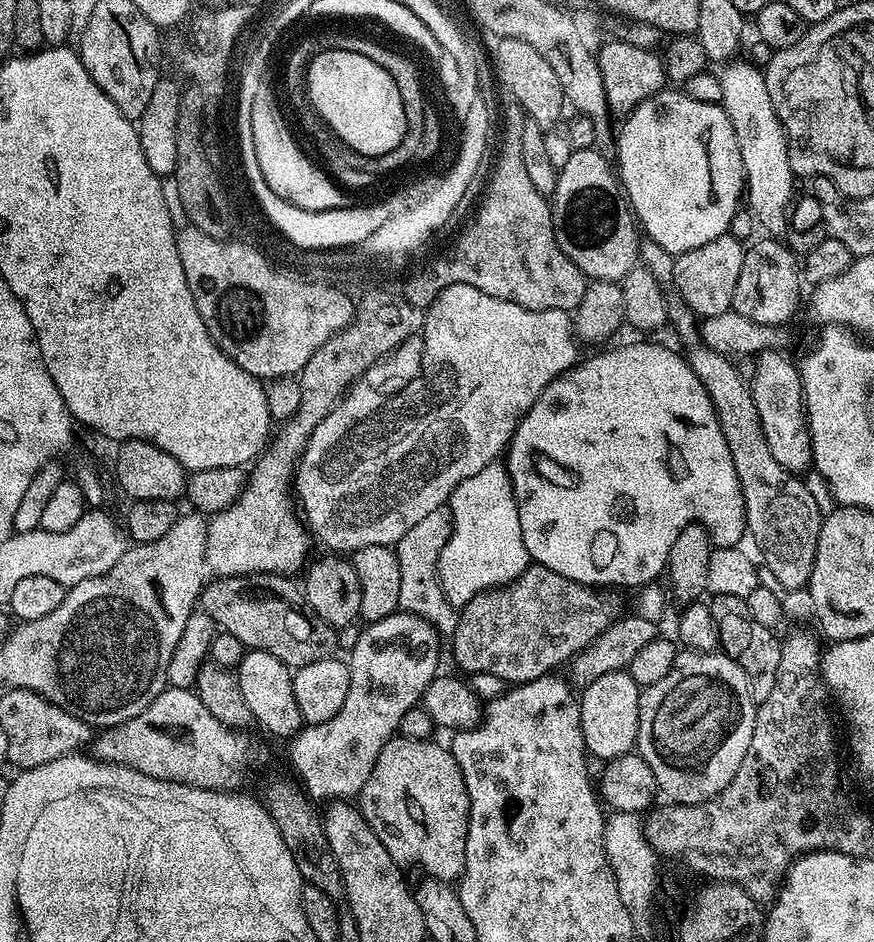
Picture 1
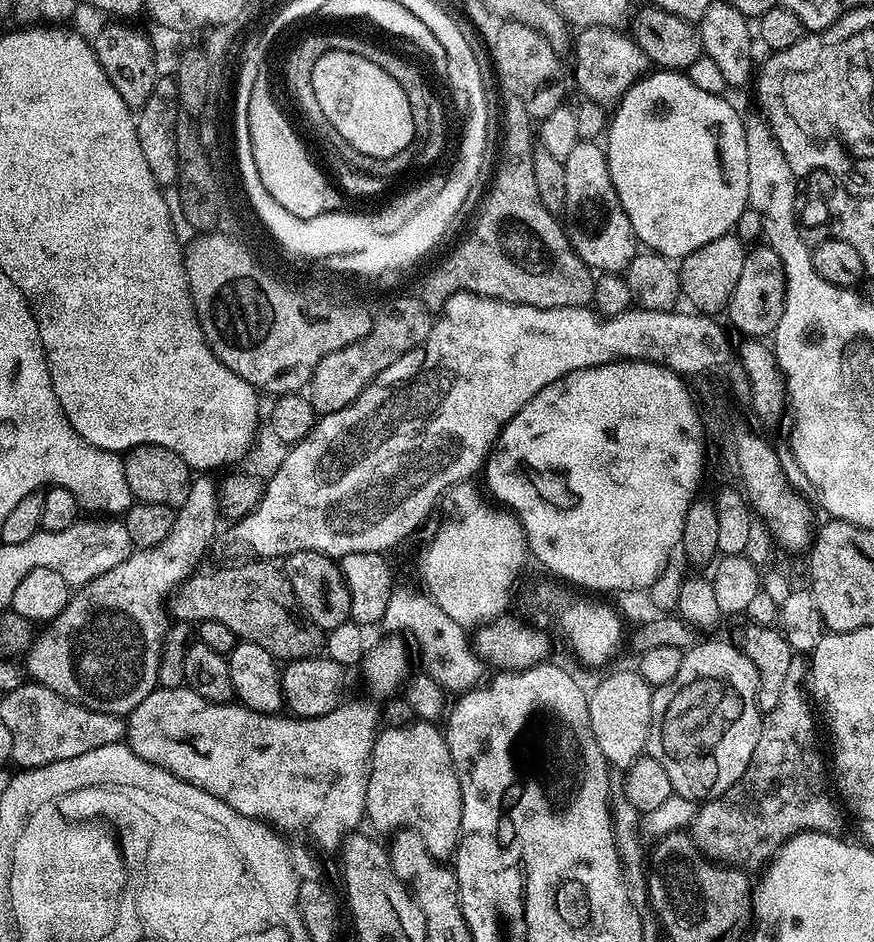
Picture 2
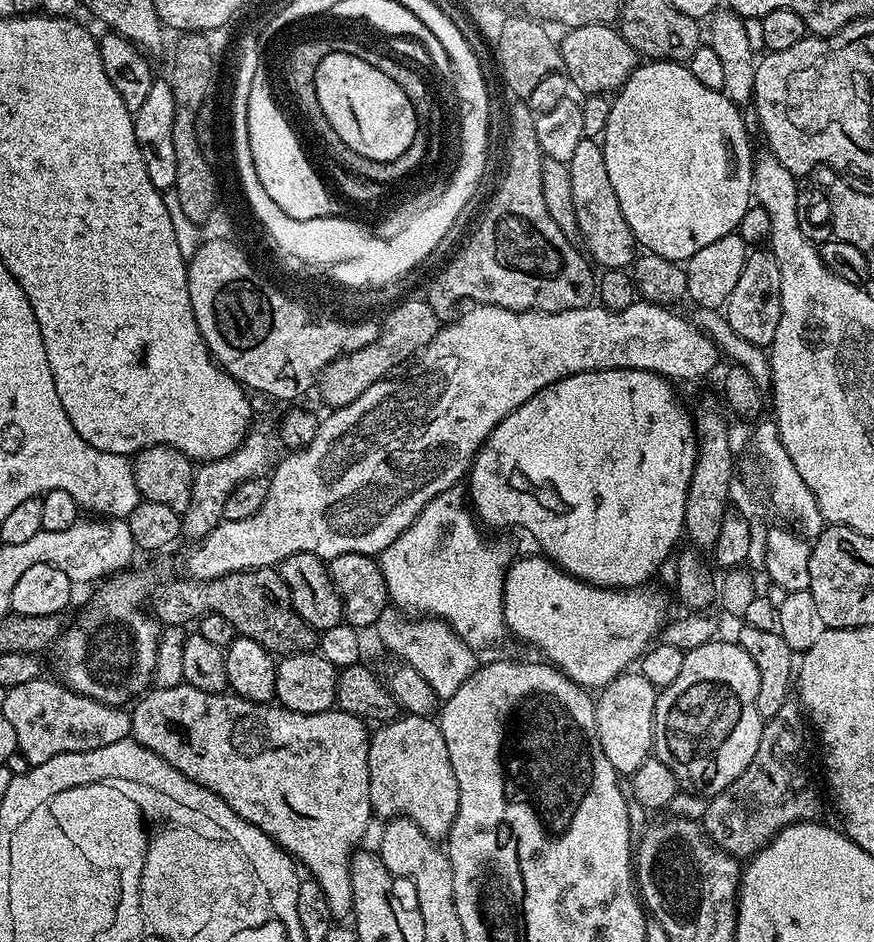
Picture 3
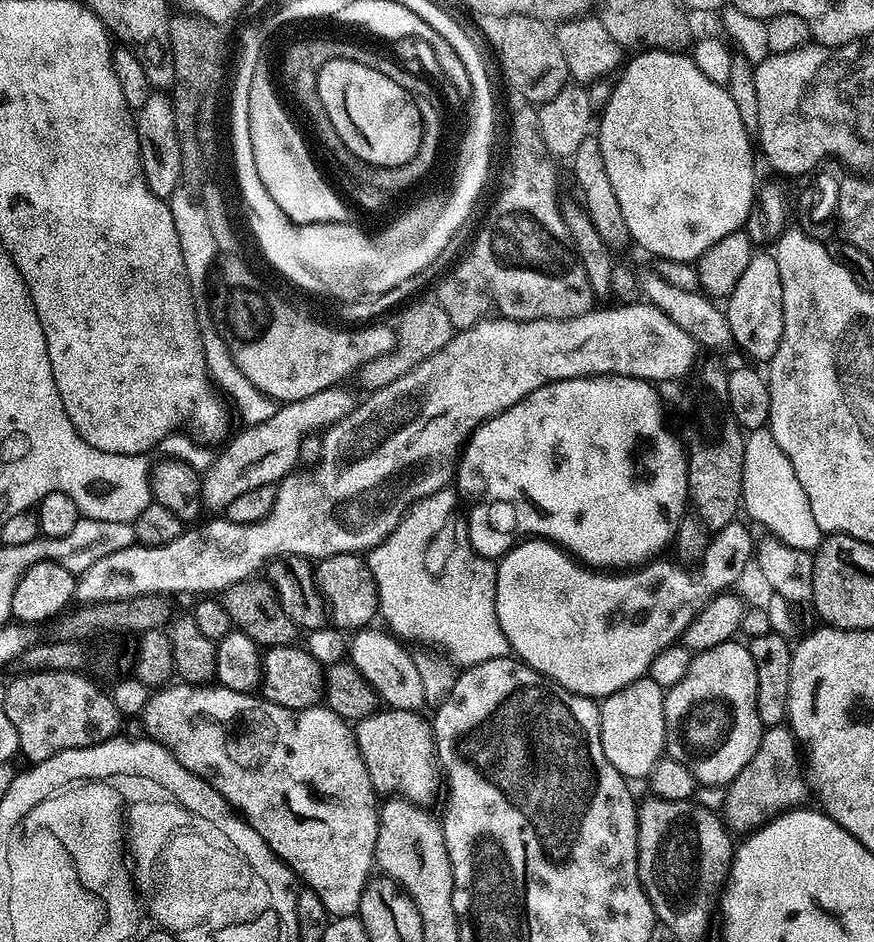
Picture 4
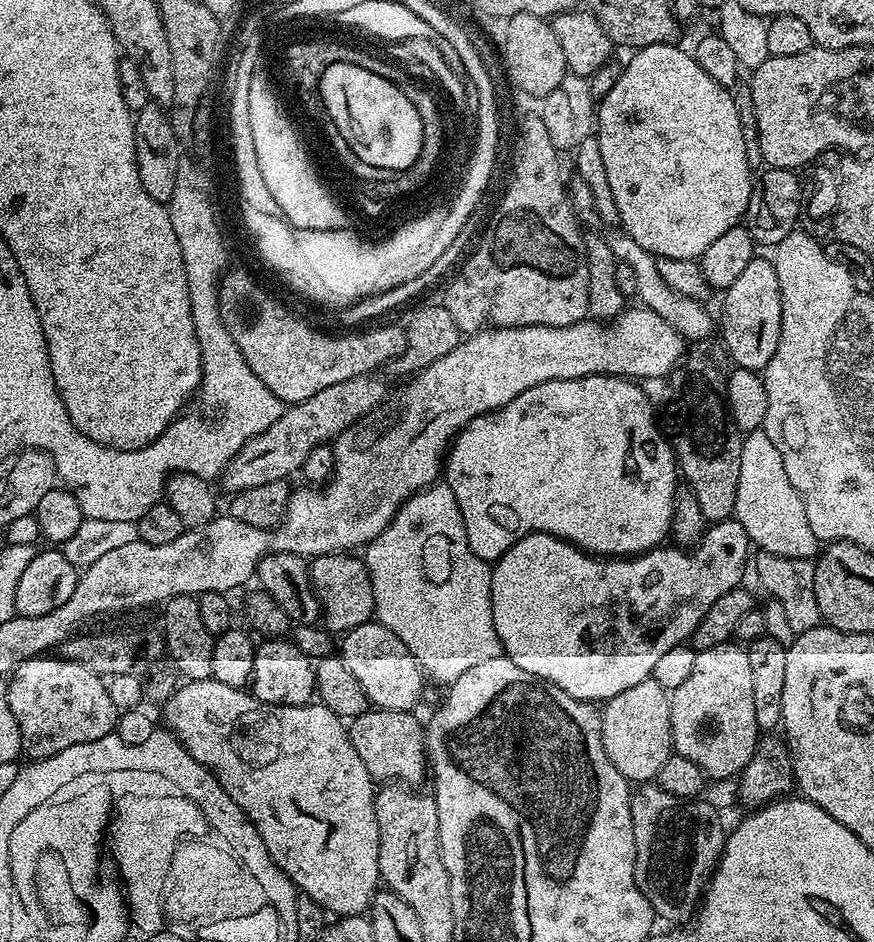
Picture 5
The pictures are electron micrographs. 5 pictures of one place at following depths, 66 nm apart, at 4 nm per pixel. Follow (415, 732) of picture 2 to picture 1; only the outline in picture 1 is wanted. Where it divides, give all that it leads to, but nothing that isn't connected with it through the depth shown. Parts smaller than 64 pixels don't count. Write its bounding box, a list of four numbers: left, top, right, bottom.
[358,735,470,882]

